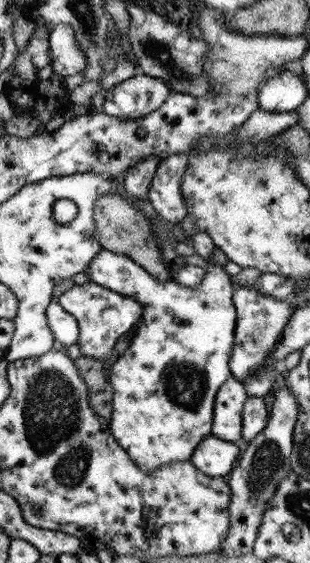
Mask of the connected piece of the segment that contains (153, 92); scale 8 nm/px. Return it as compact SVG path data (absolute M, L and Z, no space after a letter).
M137 72L105 91L103 107L106 115L118 119L139 119L156 111L170 93L169 84L161 78Z

